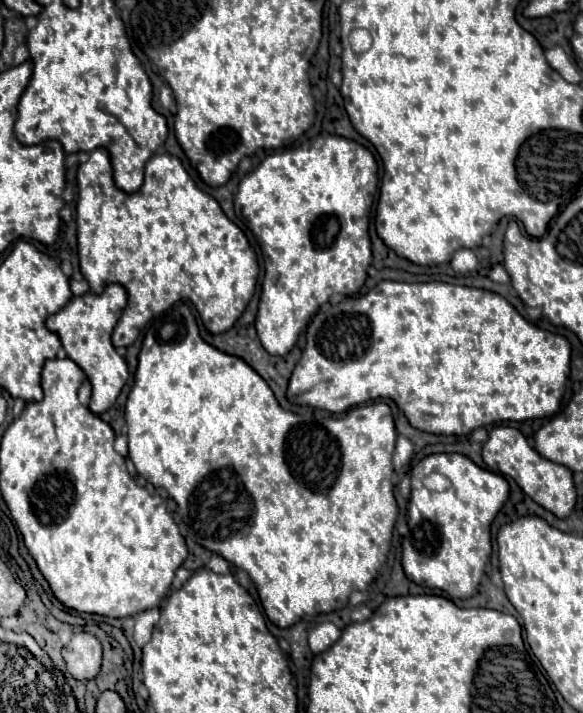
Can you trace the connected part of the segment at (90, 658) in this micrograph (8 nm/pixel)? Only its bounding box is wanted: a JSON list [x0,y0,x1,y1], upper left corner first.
[63,633,101,681]

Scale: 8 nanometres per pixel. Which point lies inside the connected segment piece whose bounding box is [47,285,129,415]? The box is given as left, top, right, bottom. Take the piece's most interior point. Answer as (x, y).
(85, 325)

